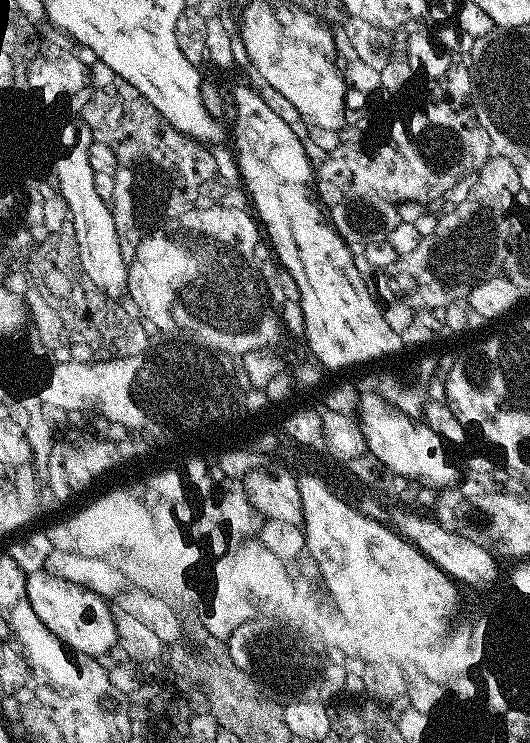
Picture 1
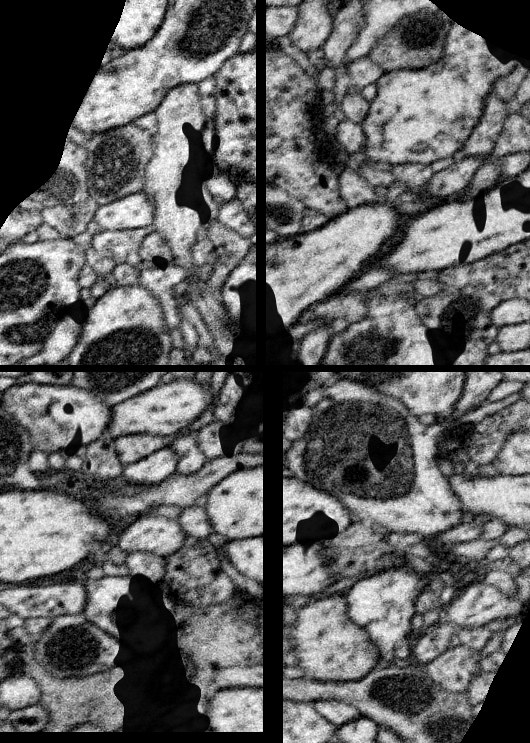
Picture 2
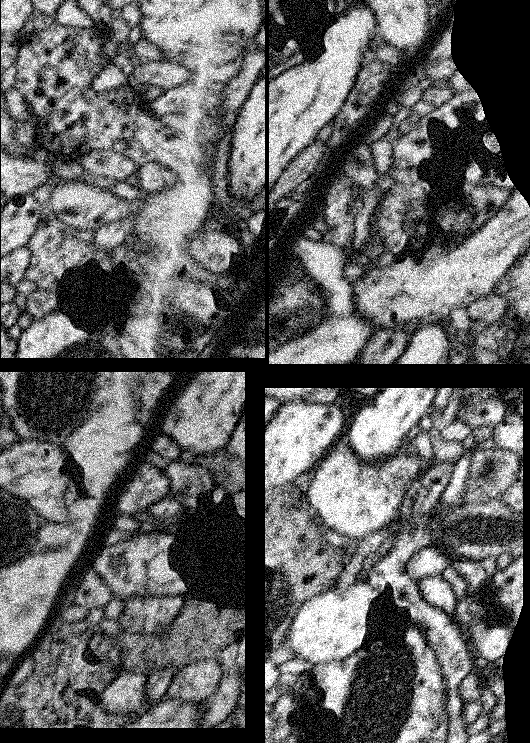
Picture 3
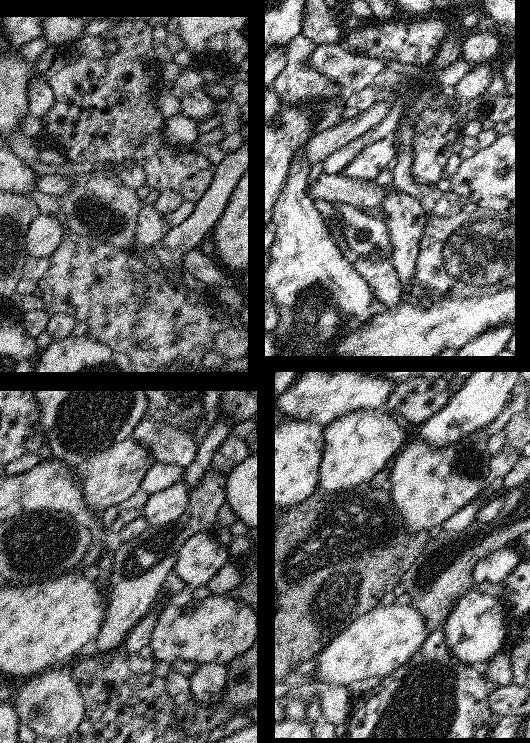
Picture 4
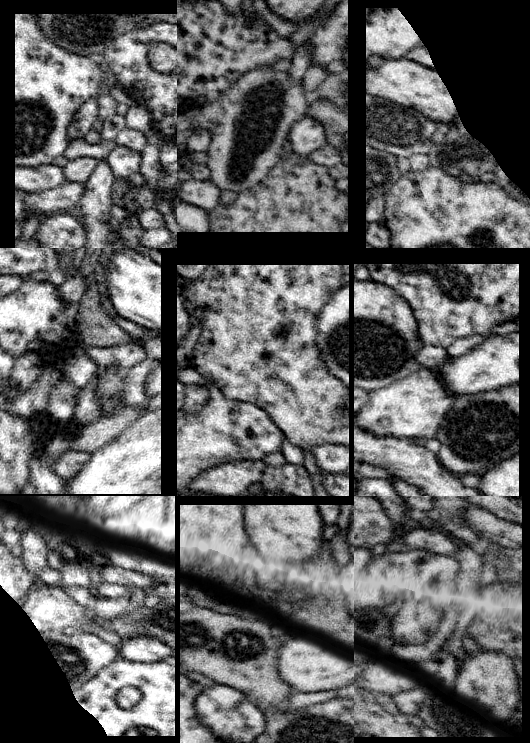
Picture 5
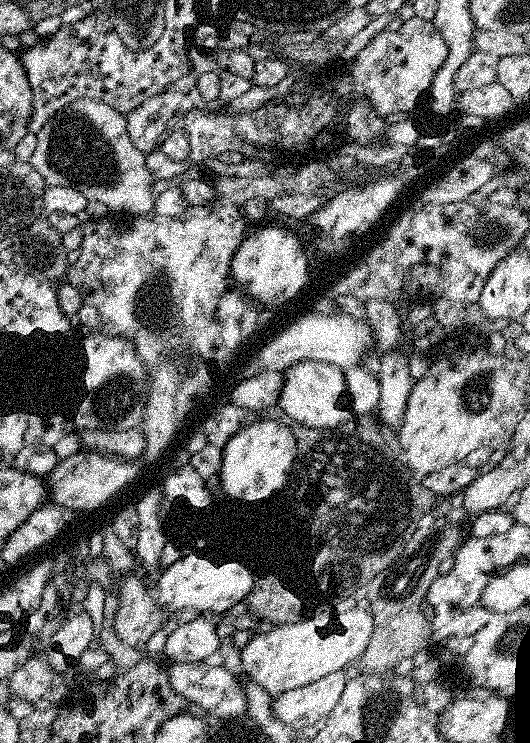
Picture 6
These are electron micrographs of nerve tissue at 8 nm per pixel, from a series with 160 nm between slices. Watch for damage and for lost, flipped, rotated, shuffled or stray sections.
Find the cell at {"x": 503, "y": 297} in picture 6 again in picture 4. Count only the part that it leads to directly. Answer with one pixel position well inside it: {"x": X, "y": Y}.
{"x": 483, "y": 397}

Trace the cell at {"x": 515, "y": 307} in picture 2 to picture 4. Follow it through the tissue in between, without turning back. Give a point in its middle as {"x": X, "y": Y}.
{"x": 372, "y": 160}

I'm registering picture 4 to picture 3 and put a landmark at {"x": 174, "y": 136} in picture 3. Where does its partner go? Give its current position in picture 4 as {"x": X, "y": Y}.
{"x": 196, "y": 154}

